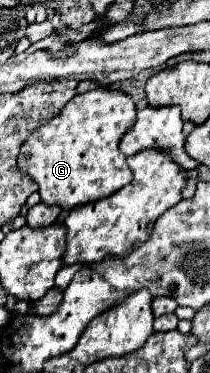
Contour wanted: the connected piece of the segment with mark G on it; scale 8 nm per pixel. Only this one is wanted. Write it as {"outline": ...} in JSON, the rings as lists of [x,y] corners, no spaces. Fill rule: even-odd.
{"outline":[[[100,86],[96,90],[76,94],[74,100],[70,100],[70,104],[56,118],[38,128],[38,132],[34,132],[30,140],[26,140],[18,156],[18,168],[40,186],[38,192],[42,196],[42,202],[48,206],[56,204],[64,210],[72,210],[76,206],[102,200],[132,182],[132,172],[118,144],[120,138],[134,126],[134,122],[136,122],[136,106],[132,98],[120,90],[108,90]]]}

